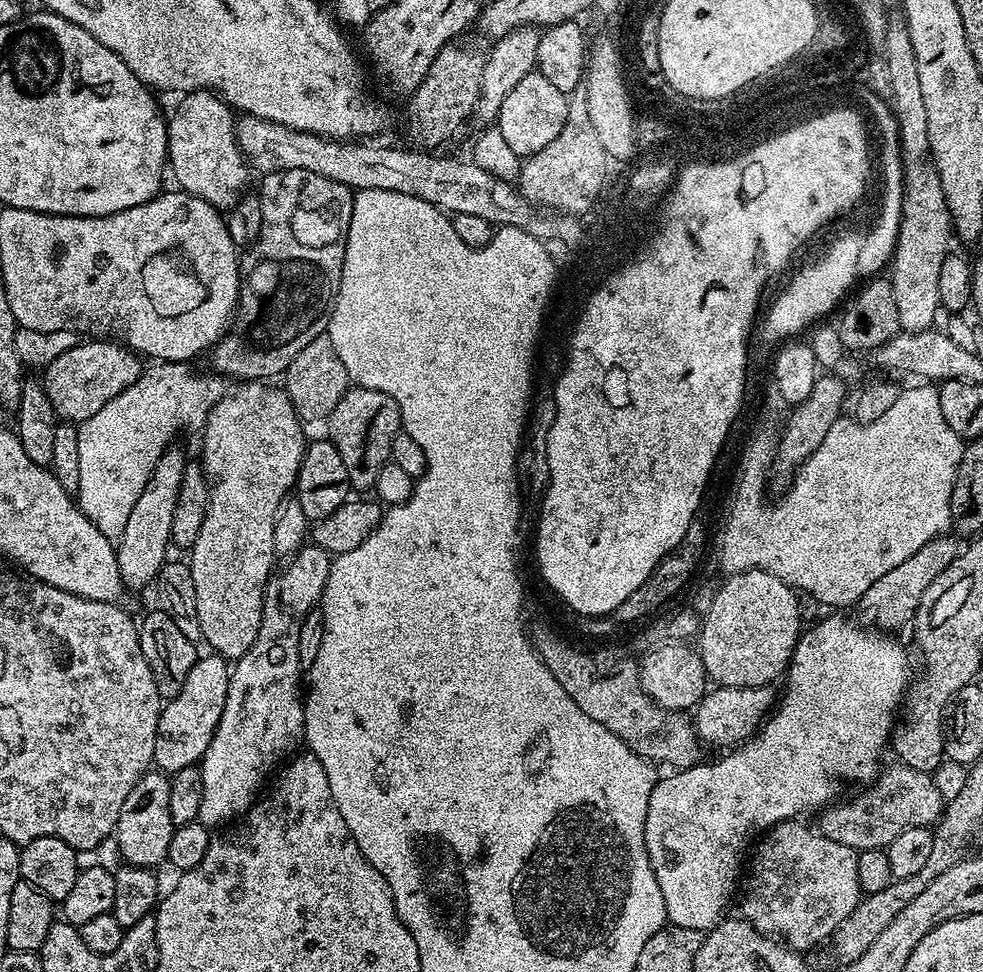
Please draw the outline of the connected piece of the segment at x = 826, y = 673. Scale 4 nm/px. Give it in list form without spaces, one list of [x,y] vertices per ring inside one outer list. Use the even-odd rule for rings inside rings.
[[[848,614],[828,615],[816,620],[811,626],[805,627],[801,631],[800,641],[796,643],[796,649],[792,651],[792,662],[788,665],[786,673],[788,685],[785,686],[784,692],[782,688],[782,695],[779,697],[774,711],[764,721],[755,736],[743,741],[739,746],[733,747],[727,754],[721,755],[724,756],[721,760],[716,760],[713,764],[701,762],[692,768],[673,771],[668,774],[672,776],[666,777],[665,780],[664,777],[657,779],[654,790],[650,794],[650,804],[646,810],[644,841],[646,842],[646,854],[650,858],[650,866],[654,870],[654,878],[658,878],[658,890],[662,890],[662,899],[666,902],[668,924],[677,924],[683,928],[698,930],[703,934],[725,919],[727,912],[724,911],[728,908],[728,899],[731,898],[732,891],[734,891],[733,896],[737,891],[738,881],[742,876],[742,865],[745,863],[746,853],[749,851],[754,837],[782,820],[794,820],[801,815],[800,800],[808,800],[808,796],[804,796],[804,788],[808,788],[808,792],[812,792],[812,784],[816,784],[816,780],[820,780],[820,768],[844,768],[844,772],[848,772],[848,776],[864,776],[867,779],[868,772],[878,772],[880,755],[883,754],[884,748],[886,752],[890,744],[894,717],[910,687],[908,656],[904,653],[903,646],[891,635],[873,630],[855,619],[852,621],[850,617],[844,616]]]

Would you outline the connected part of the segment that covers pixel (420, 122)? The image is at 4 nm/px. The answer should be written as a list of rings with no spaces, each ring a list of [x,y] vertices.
[[[449,42],[434,58],[426,78],[410,93],[408,136],[416,146],[440,144],[468,115],[477,111],[485,53],[461,42]]]

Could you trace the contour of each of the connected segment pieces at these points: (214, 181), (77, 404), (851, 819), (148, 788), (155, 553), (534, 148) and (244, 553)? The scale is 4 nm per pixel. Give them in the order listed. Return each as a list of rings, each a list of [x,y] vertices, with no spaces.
[[[197,90],[183,93],[180,105],[173,110],[168,122],[168,159],[170,176],[177,180],[179,191],[188,192],[191,196],[210,202],[210,206],[221,210],[231,210],[240,201],[244,188],[248,184],[249,165],[236,144],[236,127],[233,109],[211,90]]]
[[[92,338],[87,342],[89,344],[77,342],[42,370],[42,383],[53,412],[61,421],[77,426],[94,418],[94,414],[98,414],[106,402],[118,398],[122,390],[134,386],[142,371],[141,357],[131,348],[108,338]]]
[[[892,762],[885,772],[883,769],[877,775],[871,786],[861,791],[865,791],[861,796],[854,797],[849,804],[837,803],[835,806],[825,807],[819,813],[818,830],[834,842],[842,842],[842,846],[856,849],[857,853],[875,848],[887,849],[888,844],[894,842],[898,834],[902,834],[902,830],[914,826],[926,828],[939,821],[946,800],[945,797],[940,797],[940,788],[932,779],[927,772],[919,772],[905,764]]]
[[[149,770],[141,776],[138,782],[134,782],[134,790],[126,794],[126,802],[122,802],[122,814],[118,814],[114,841],[120,847],[120,852],[124,855],[123,863],[134,868],[155,869],[156,864],[164,864],[168,859],[168,847],[172,837],[174,827],[170,818],[170,786],[169,777],[159,770]]]
[[[170,446],[162,458],[158,458],[158,466],[154,466],[138,502],[134,502],[134,510],[130,510],[130,518],[126,518],[126,526],[115,541],[118,570],[125,589],[144,588],[147,584],[149,587],[155,581],[161,566],[169,559],[174,506],[178,504],[182,474],[189,463],[183,450],[176,447]]]
[[[535,70],[525,74],[520,82],[508,94],[502,102],[498,125],[506,143],[520,158],[533,156],[542,146],[550,146],[562,126],[566,122],[568,113],[568,96],[562,90],[558,90],[548,79],[542,78],[542,74]]]
[[[241,383],[208,411],[202,424],[204,445],[200,448],[199,459],[210,487],[206,518],[202,518],[202,530],[198,530],[198,538],[194,538],[190,549],[196,599],[194,621],[205,642],[212,647],[209,649],[229,662],[240,660],[242,654],[254,646],[254,638],[258,638],[258,626],[262,626],[264,588],[274,572],[272,563],[278,560],[274,550],[274,510],[278,510],[278,502],[295,489],[296,475],[306,447],[305,425],[283,387],[276,385],[275,388],[272,384],[275,383]]]

